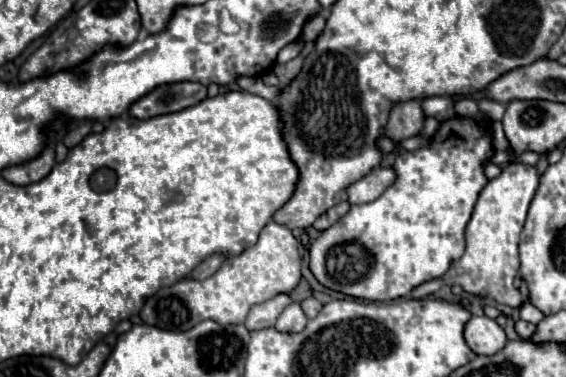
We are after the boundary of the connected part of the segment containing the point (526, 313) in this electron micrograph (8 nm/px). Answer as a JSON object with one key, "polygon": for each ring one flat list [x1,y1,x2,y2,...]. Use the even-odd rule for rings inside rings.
{"polygon":[[524,304,524,306,520,308,520,318,526,320,526,322,532,322,532,324,538,324,538,322,544,318,544,314,542,314,536,306]]}

